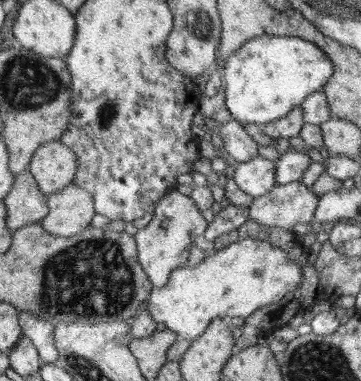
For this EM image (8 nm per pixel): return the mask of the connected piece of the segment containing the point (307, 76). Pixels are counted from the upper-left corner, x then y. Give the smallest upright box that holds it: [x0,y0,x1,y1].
[221,33,334,125]

